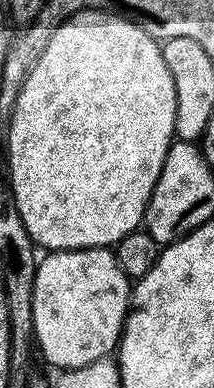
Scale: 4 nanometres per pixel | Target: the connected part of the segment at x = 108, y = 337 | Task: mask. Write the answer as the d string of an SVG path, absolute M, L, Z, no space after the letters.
M113 248L59 249L50 251L37 262L35 289L32 291L32 319L37 352L58 371L88 367L102 357L110 357L118 348L122 324L130 308L131 278L120 271L120 263L114 258Z

